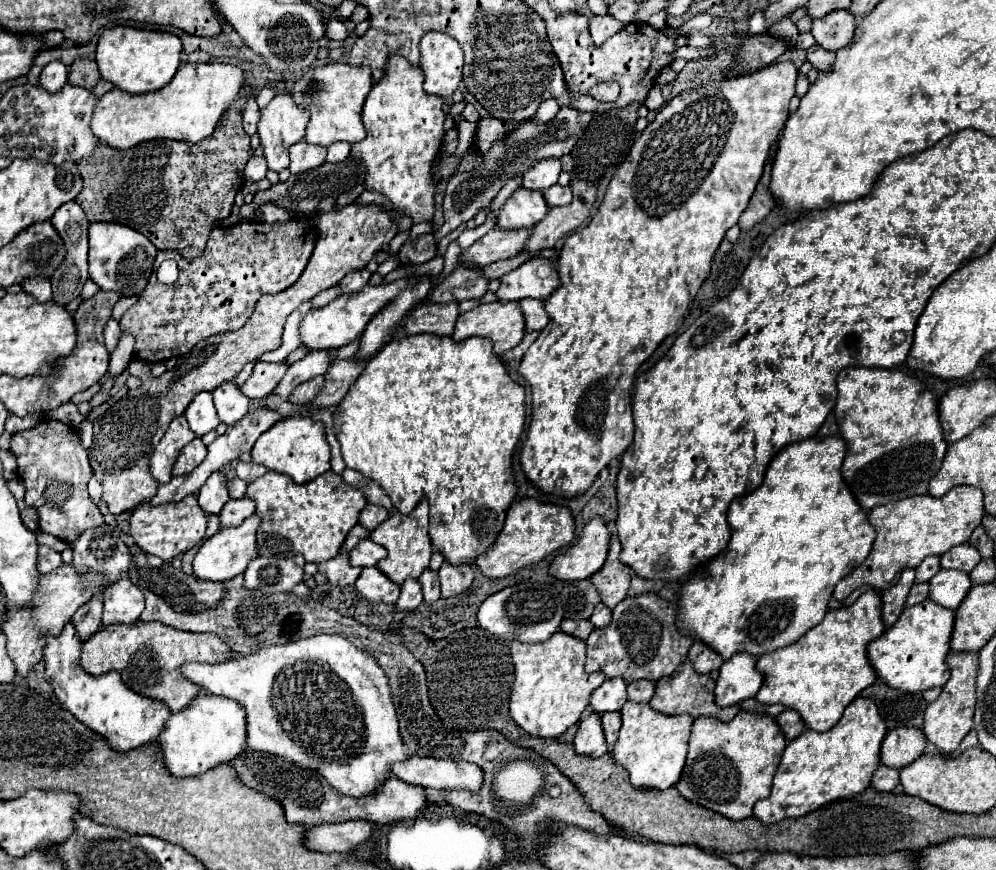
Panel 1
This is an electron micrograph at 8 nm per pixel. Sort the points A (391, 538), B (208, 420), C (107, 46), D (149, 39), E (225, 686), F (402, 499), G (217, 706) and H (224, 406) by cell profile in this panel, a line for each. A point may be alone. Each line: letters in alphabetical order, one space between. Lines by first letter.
A
B
C D
E
F
G
H

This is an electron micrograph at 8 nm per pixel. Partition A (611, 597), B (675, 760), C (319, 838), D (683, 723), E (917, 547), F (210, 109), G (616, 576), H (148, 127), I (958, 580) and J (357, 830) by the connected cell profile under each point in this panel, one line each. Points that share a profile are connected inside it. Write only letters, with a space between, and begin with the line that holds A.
A G
B D
C J
E
F H
I

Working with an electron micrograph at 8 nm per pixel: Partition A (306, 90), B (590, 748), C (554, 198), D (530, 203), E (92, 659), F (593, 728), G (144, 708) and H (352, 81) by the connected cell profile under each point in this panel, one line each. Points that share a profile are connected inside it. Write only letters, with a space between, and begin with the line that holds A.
A H
B F
C
D
E
G

